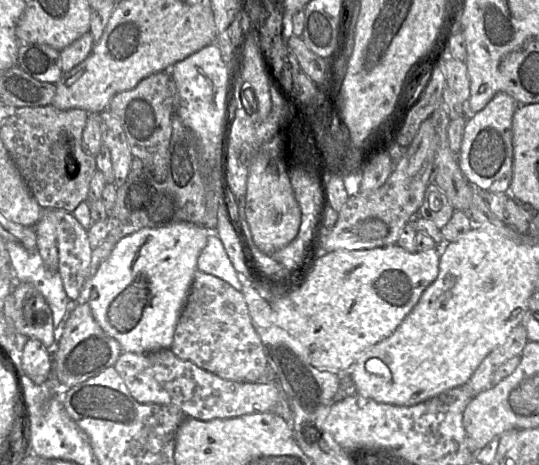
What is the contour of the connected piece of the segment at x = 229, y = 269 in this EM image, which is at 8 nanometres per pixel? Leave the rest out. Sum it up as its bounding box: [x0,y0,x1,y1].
[197,231,243,292]

